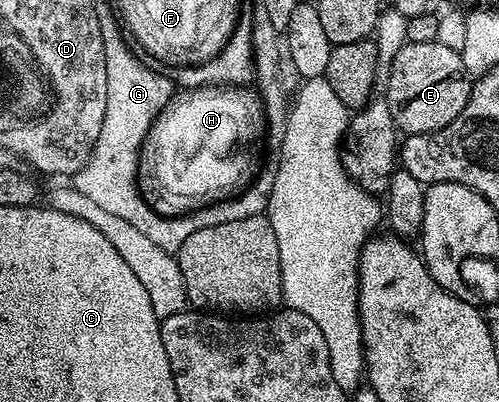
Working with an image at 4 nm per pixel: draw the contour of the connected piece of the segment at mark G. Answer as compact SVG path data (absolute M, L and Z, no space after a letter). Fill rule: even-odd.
M104 25L100 31L100 39L104 39L104 71L108 71L108 103L104 111L104 123L100 129L98 142L90 153L86 165L80 172L73 174L72 184L76 191L88 195L103 211L109 211L132 227L137 227L147 239L153 239L164 251L177 254L179 247L192 235L192 231L200 231L204 227L220 227L220 223L236 223L236 219L252 219L263 216L272 195L272 183L276 183L278 158L282 155L286 115L288 112L288 93L285 88L272 99L272 105L265 105L266 124L268 126L268 153L264 168L255 176L254 182L242 190L236 197L226 201L217 201L203 209L187 213L185 217L162 217L152 211L138 194L138 152L142 150L144 139L153 127L158 113L170 102L176 87L168 87L169 81L153 77L148 67L138 66L133 57L127 55L124 45L128 42L123 26Z

